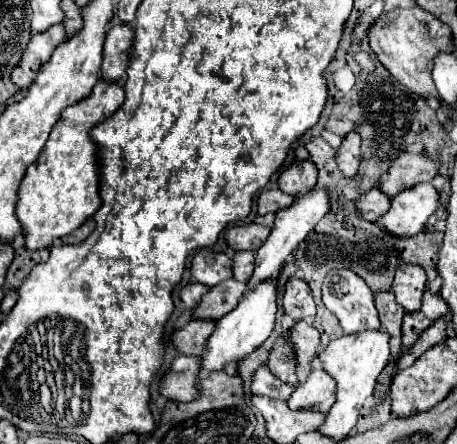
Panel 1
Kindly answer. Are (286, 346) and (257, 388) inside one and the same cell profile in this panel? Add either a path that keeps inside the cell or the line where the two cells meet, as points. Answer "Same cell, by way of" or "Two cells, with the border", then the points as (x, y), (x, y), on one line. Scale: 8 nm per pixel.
Two cells, with the border (267, 365), (270, 369), (270, 372), (272, 372), (272, 374), (276, 376), (276, 378), (282, 380), (282, 382), (297, 384)

